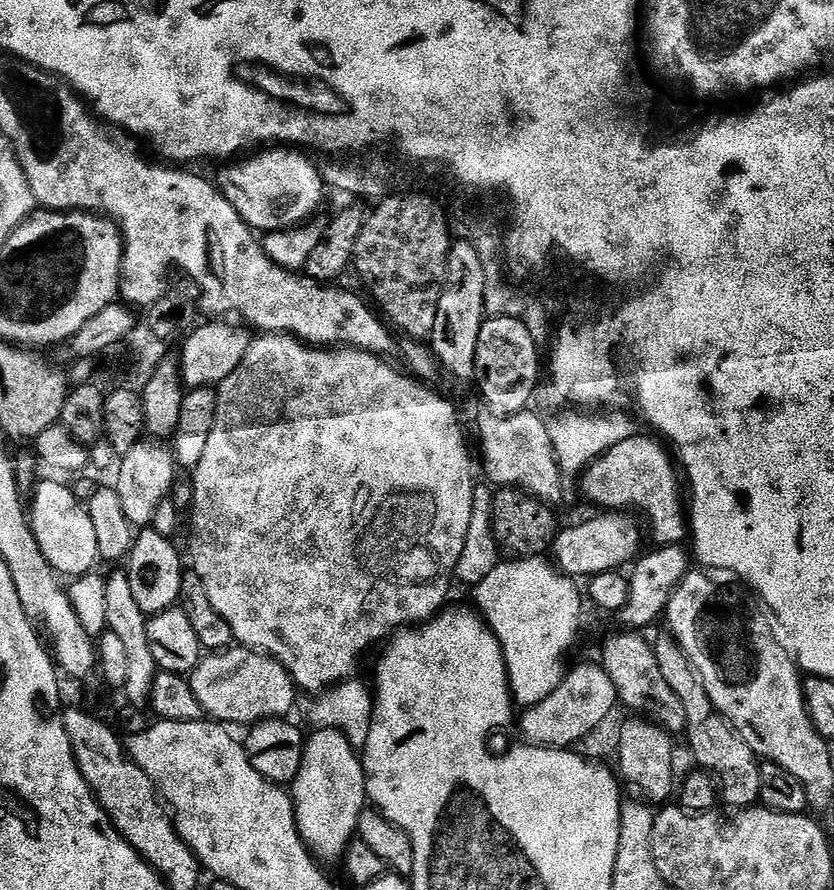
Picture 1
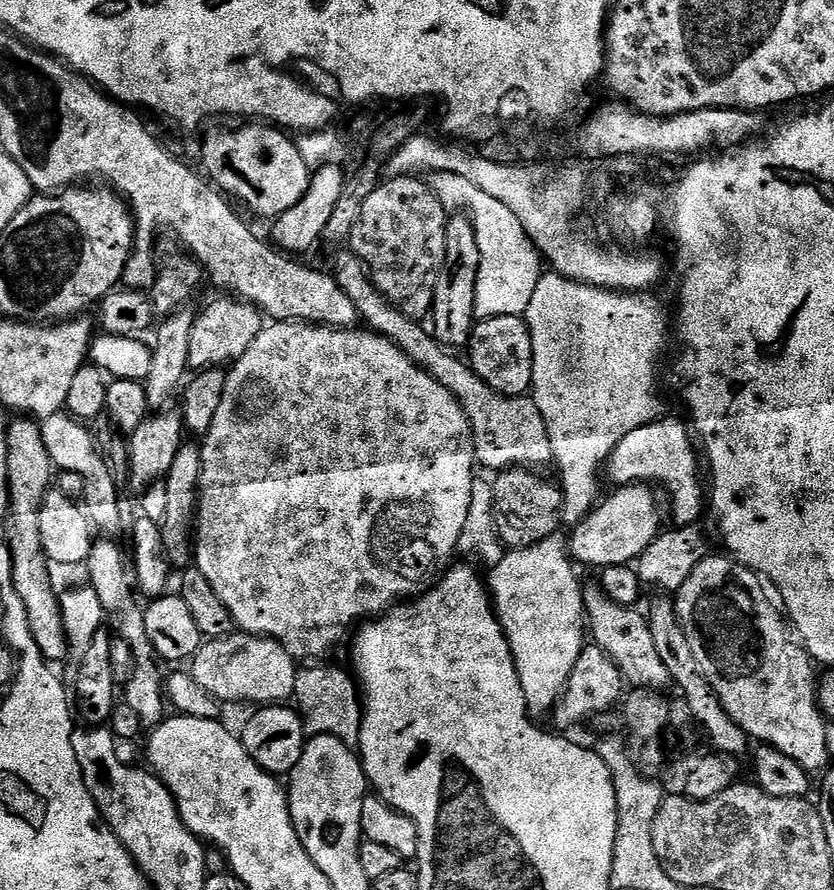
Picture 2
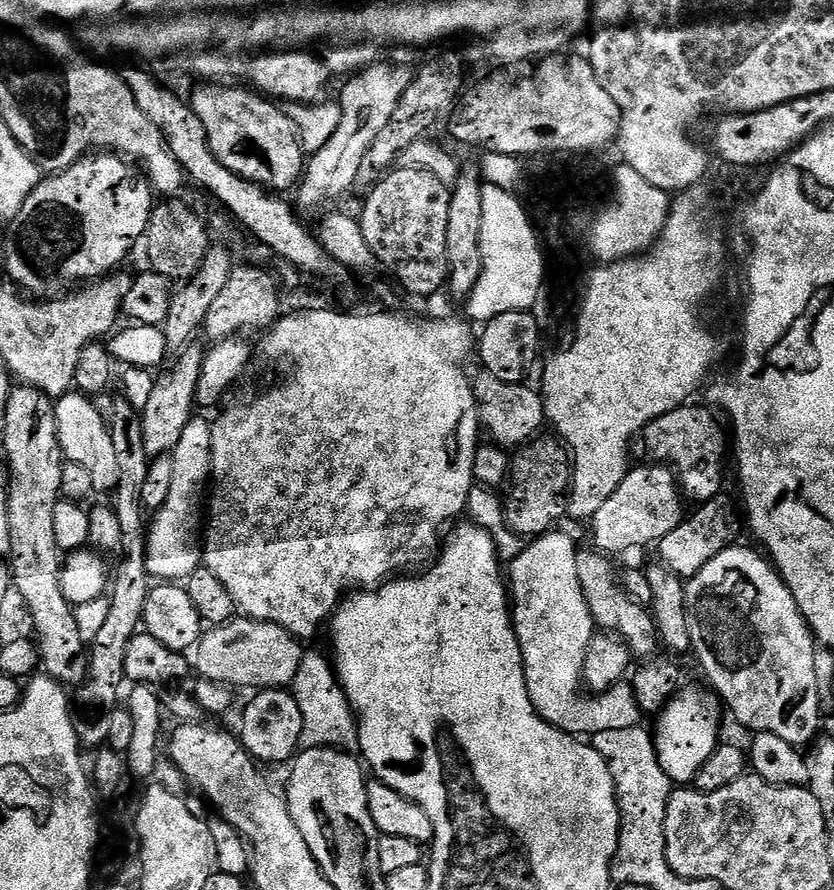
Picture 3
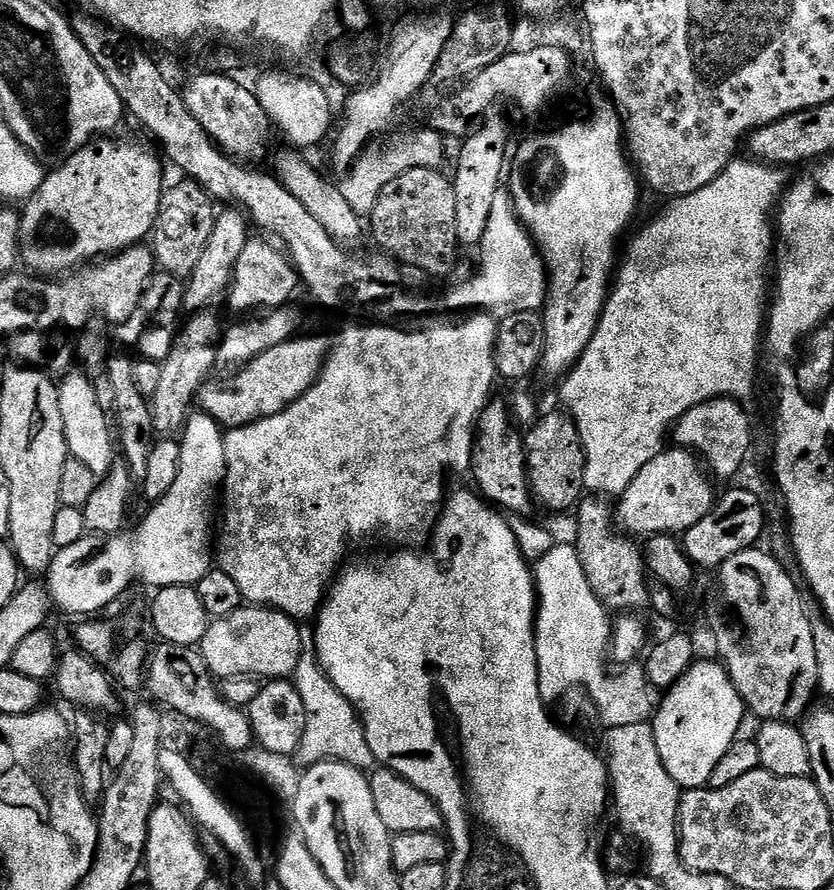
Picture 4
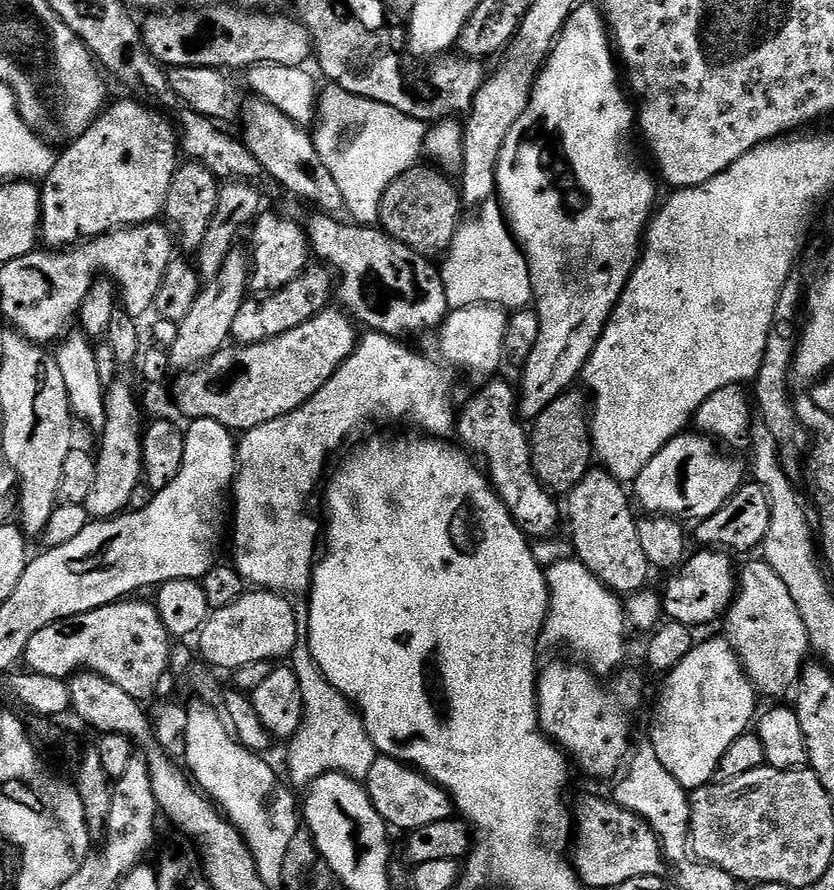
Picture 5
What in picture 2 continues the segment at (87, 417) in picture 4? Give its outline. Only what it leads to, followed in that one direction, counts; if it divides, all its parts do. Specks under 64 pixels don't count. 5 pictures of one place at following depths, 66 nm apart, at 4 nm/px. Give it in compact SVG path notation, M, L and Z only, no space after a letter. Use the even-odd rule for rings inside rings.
M63 412L56 416L47 417L41 425L43 441L50 452L53 465L63 472L81 474L86 478L86 490L83 503L86 506L89 518L93 524L100 528L103 535L116 536L122 528L122 506L120 492L111 463L98 448L98 444L89 428L83 421L69 413Z

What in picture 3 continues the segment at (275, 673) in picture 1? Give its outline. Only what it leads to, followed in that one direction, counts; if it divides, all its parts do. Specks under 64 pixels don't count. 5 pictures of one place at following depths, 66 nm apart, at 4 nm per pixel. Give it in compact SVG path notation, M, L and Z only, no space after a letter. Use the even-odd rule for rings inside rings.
M233 618L226 624L209 627L201 635L200 643L194 649L194 668L200 671L203 679L213 680L215 684L227 684L233 690L287 689L298 674L304 654L301 641L281 624Z

